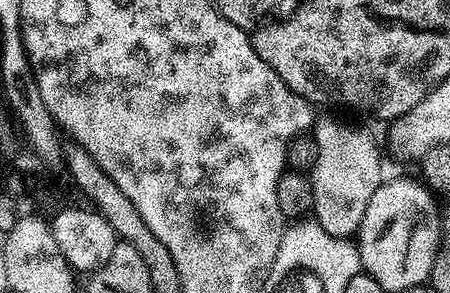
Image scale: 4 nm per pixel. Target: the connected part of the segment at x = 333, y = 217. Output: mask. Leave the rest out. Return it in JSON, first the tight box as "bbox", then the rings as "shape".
{"bbox":[310,119,386,238],"shape":[[[317,119],[314,137],[318,146],[317,161],[310,171],[314,190],[314,220],[334,238],[355,237],[360,231],[362,217],[366,215],[366,206],[370,206],[374,190],[378,190],[386,176],[380,165],[380,148],[362,129],[339,124],[336,120]]]}

